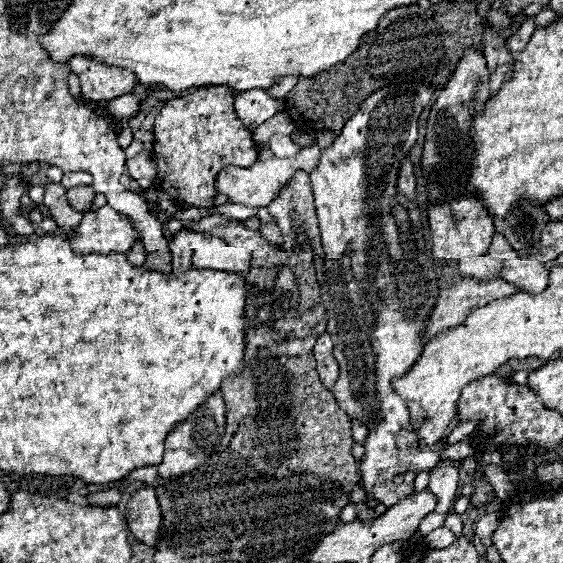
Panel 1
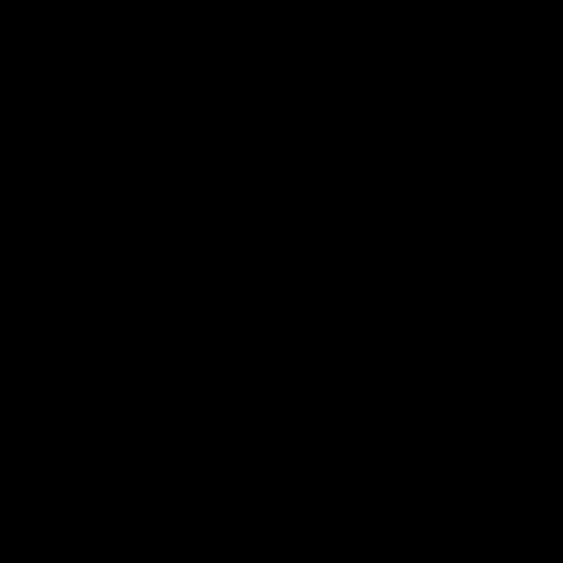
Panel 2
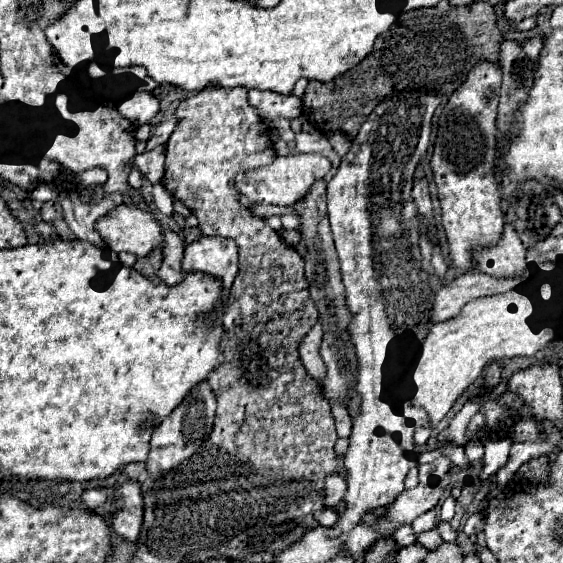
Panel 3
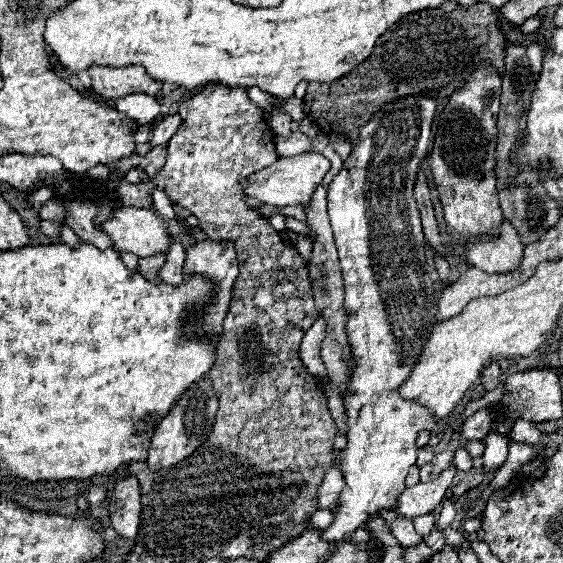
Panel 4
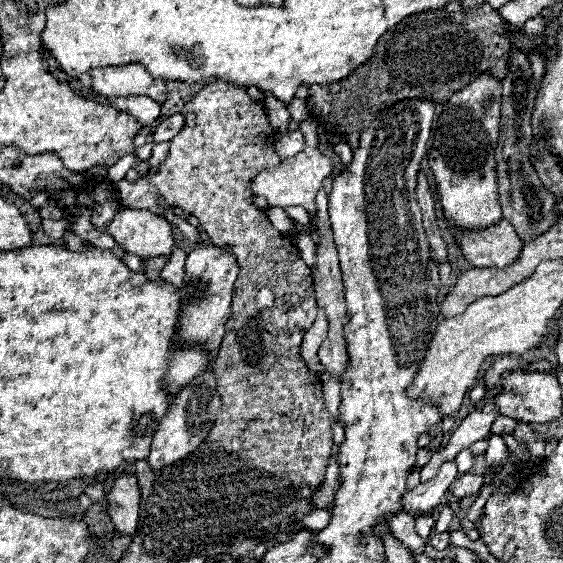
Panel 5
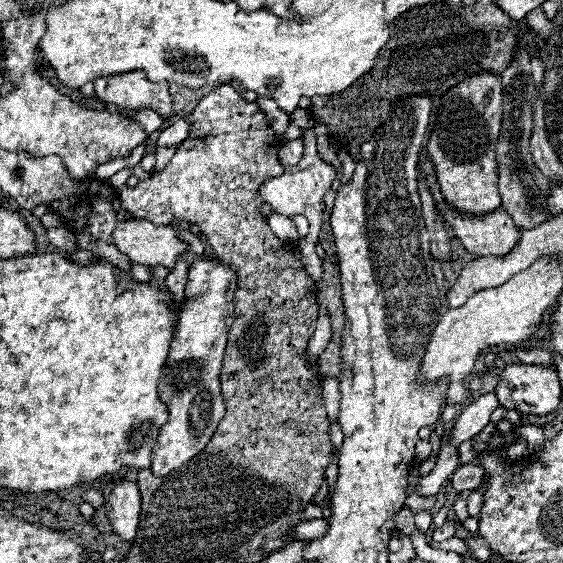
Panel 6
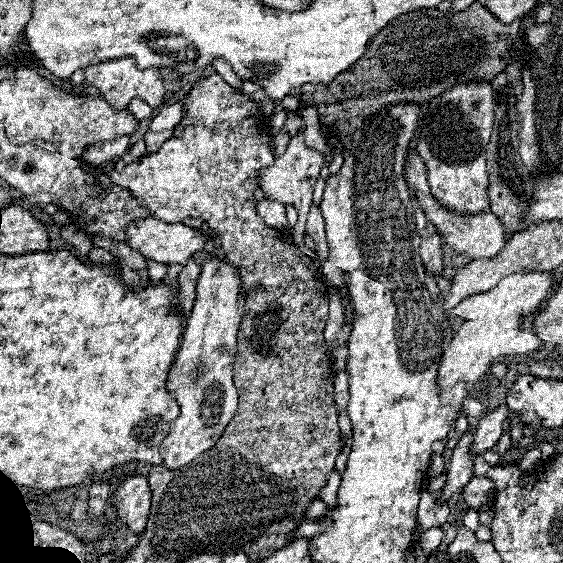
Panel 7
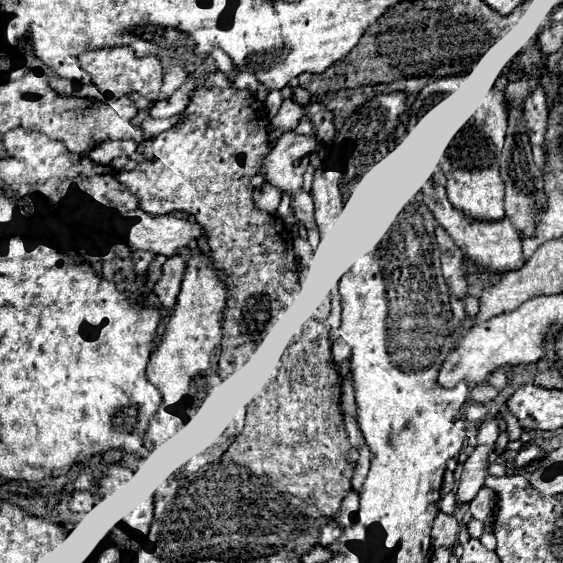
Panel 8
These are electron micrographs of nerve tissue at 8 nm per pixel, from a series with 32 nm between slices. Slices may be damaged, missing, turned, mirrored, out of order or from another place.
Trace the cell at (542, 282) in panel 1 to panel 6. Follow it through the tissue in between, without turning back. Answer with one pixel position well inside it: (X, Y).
(484, 236)

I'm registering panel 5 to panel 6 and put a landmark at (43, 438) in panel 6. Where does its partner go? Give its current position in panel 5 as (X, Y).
(42, 430)

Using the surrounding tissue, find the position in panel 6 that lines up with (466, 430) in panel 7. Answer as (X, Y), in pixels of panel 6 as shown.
(454, 418)

